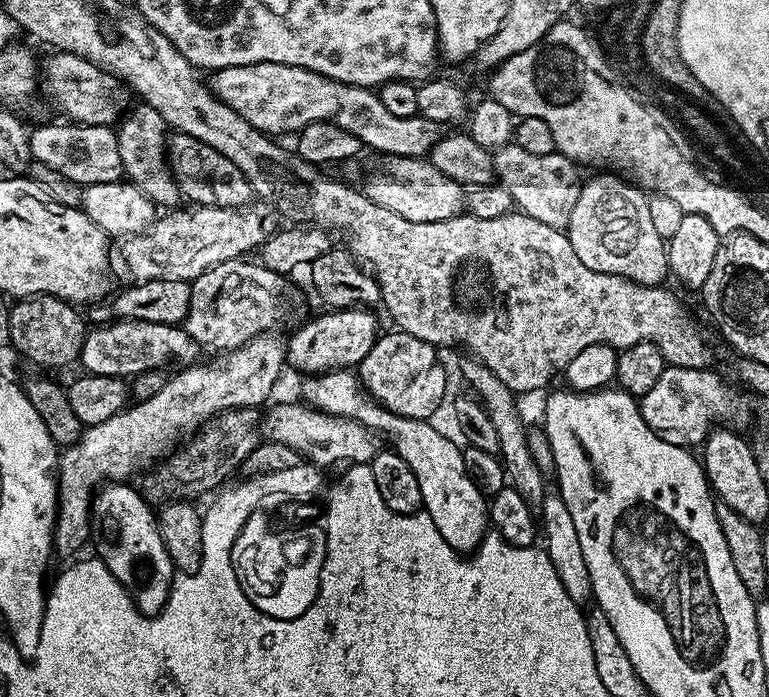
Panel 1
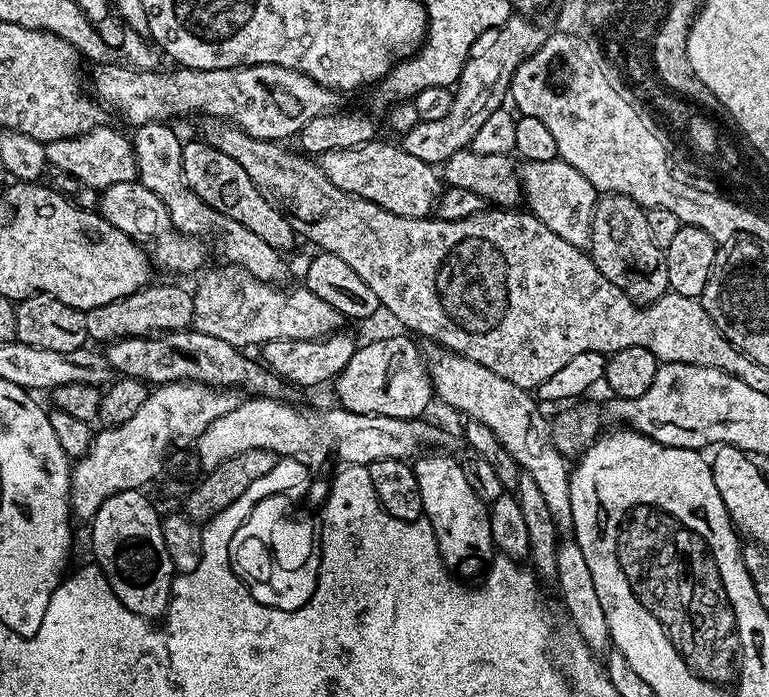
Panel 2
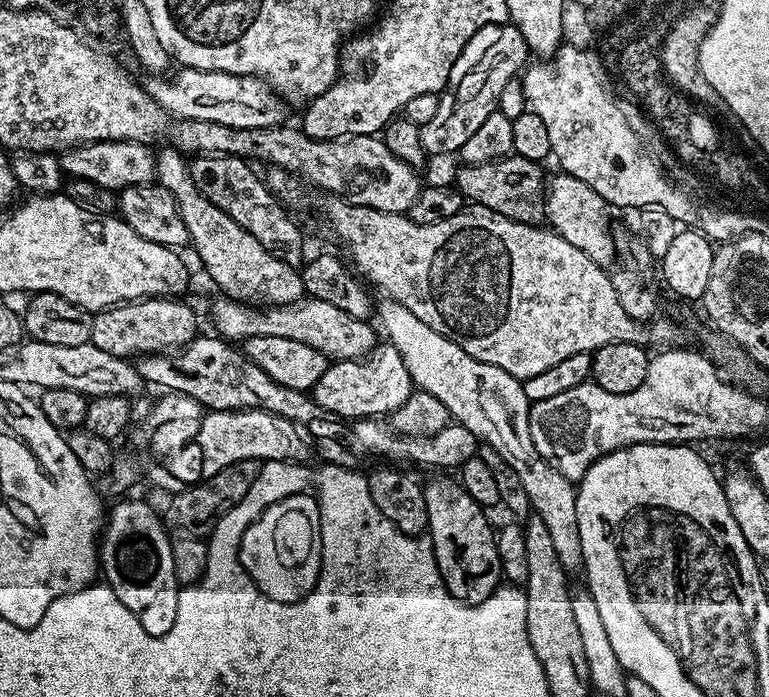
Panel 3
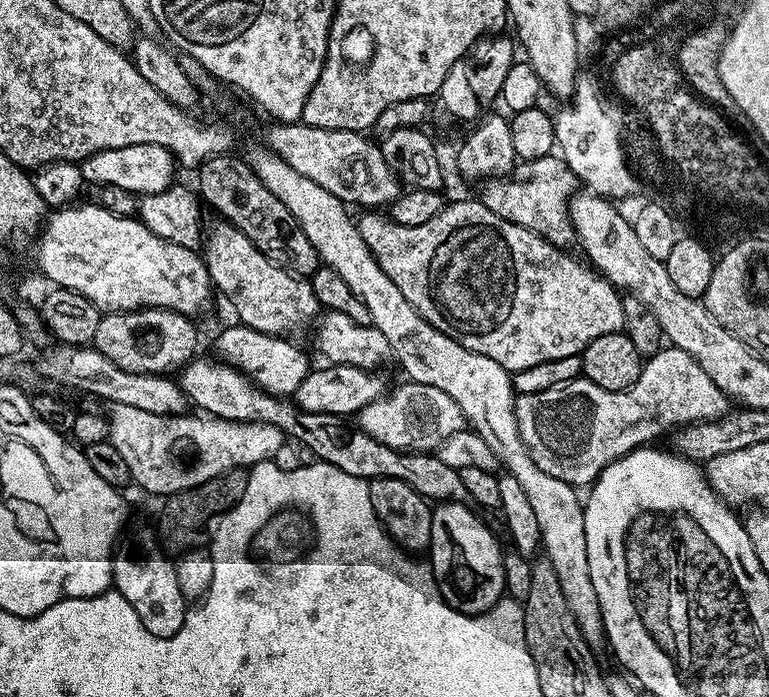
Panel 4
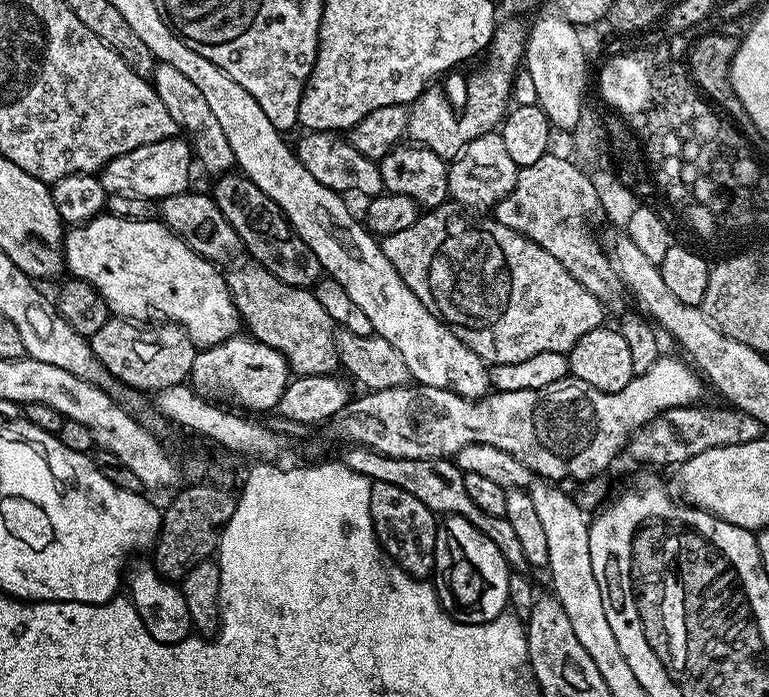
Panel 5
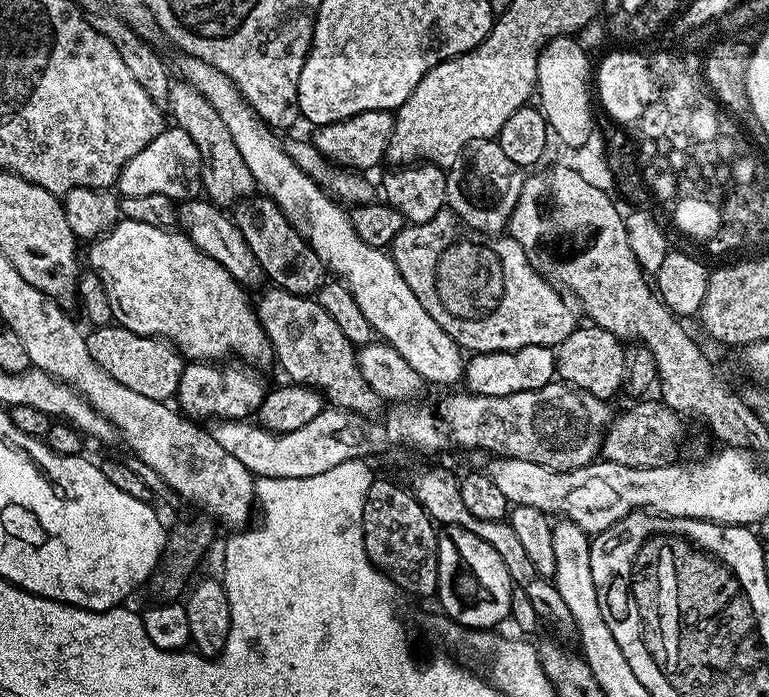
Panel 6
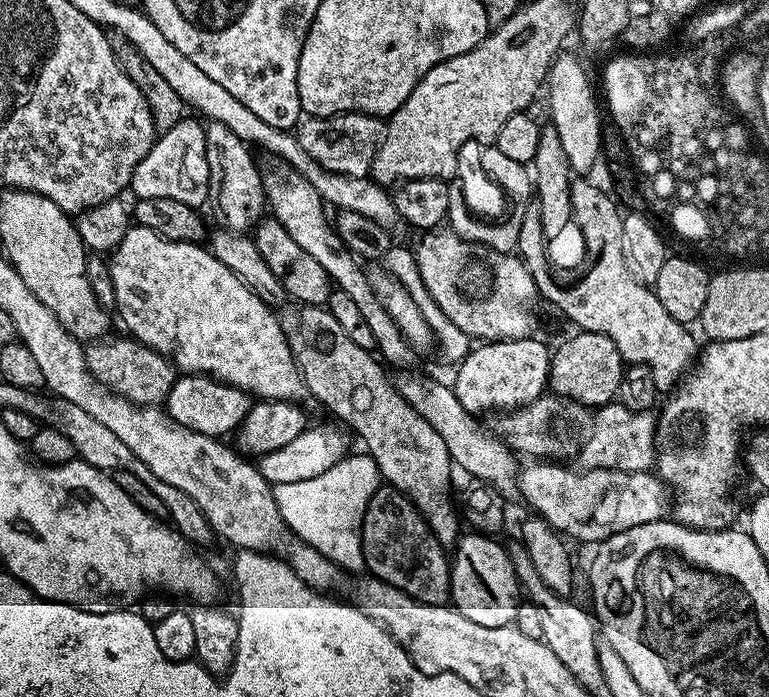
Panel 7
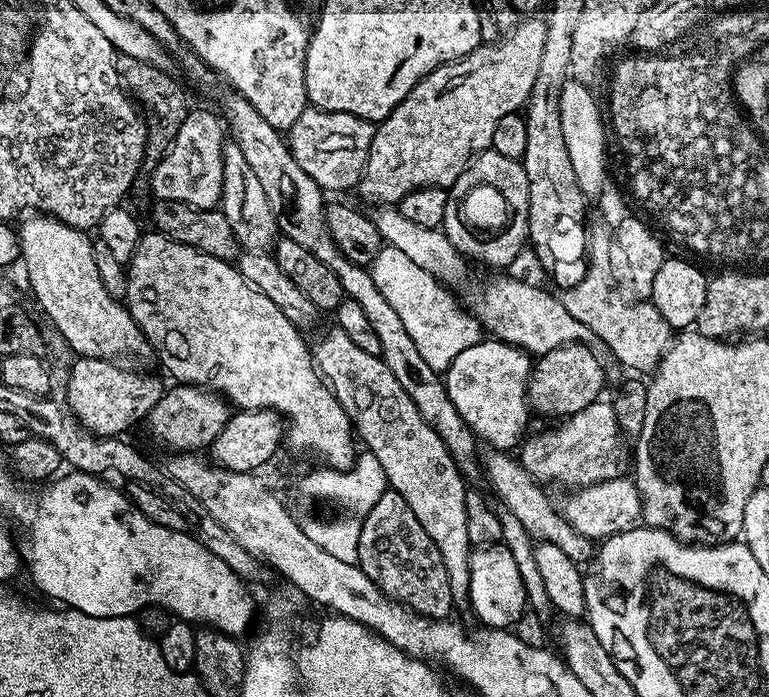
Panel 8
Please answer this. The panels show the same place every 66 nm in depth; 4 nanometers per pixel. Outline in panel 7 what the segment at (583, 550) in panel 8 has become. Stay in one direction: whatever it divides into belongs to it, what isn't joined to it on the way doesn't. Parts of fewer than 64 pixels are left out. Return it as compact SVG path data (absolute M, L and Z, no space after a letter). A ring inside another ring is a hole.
M408 370L395 377L394 385L406 400L445 439L449 447L449 454L453 465L460 468L471 479L481 480L494 490L501 492L505 498L515 497L518 492L518 461L517 453L513 452L499 437L487 436L478 425L475 424L473 413L467 412L458 402L455 391L436 380L425 380L422 376L415 376L415 371Z

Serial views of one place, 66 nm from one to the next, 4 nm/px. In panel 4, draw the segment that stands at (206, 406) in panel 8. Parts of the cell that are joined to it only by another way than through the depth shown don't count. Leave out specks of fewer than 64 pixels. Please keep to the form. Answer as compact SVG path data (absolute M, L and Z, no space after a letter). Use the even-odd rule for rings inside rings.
M232 322L229 328L224 328L216 336L216 352L215 355L223 360L225 364L232 368L237 368L243 376L248 376L257 384L264 392L268 392L272 396L282 396L285 398L295 397L298 386L302 386L302 378L306 378L310 371L310 363L308 364L308 356L296 344L291 344L291 339L282 336L271 336L270 334L262 334L258 330L248 328L245 324Z

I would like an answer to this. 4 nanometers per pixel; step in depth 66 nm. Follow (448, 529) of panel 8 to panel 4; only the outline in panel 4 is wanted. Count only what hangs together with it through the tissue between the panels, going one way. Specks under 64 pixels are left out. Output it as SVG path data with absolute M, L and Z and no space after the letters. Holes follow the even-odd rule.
M219 223L213 226L209 236L207 233L202 255L208 265L213 289L232 303L235 319L262 334L282 337L306 327L308 323L311 325L322 312L318 298L314 298L311 283L305 277L295 276L270 262L270 258L266 258L266 254L262 254L262 250L258 250L258 246L254 246L254 242L250 242L250 238L246 238L246 234L233 224Z

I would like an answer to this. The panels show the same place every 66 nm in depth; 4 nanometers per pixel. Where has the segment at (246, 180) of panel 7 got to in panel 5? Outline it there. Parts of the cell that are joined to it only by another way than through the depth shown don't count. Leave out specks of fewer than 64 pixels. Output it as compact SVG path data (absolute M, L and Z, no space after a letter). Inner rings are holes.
M157 63L152 69L150 83L158 98L162 98L162 106L166 106L170 118L174 118L177 129L190 132L190 144L199 165L201 162L203 168L212 176L231 171L235 167L233 151L230 149L226 134L222 131L222 126L218 123L218 118L214 118L210 105L206 103L204 95L177 68L169 64Z

